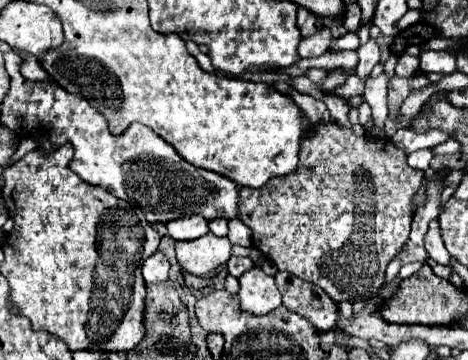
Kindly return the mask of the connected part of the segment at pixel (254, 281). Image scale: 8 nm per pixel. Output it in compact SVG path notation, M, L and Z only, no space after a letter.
M253 266L251 272L245 272L239 278L239 284L239 300L245 312L261 316L281 306L281 292L277 290L275 278L261 272L261 268Z

